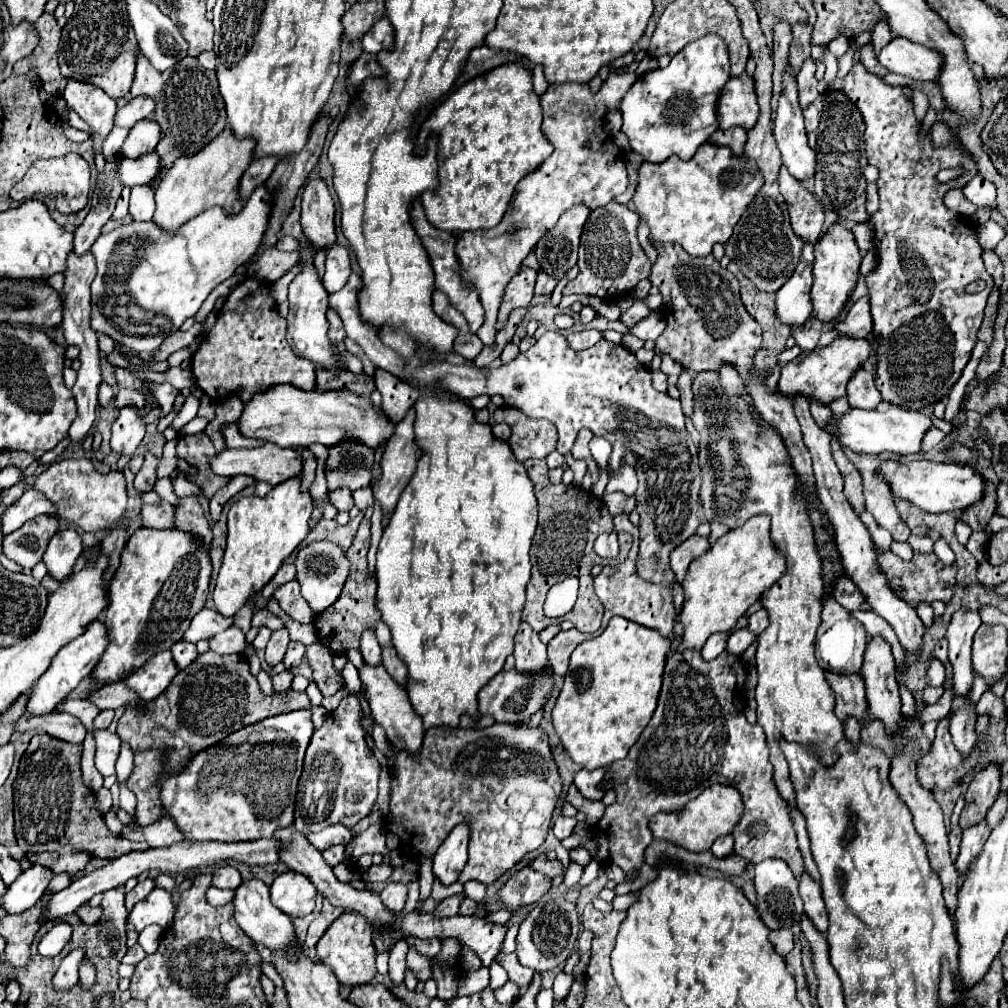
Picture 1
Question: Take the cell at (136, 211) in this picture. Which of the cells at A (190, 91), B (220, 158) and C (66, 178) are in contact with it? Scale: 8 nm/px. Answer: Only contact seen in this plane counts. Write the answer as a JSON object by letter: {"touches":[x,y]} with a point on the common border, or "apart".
{"A":"apart","B":{"touches":[155,201]},"C":"apart"}

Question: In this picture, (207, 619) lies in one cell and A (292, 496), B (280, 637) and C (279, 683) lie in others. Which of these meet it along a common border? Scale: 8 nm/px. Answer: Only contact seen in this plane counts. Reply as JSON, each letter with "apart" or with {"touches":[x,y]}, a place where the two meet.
{"A":{"touches":[223,614]},"B":"apart","C":"apart"}

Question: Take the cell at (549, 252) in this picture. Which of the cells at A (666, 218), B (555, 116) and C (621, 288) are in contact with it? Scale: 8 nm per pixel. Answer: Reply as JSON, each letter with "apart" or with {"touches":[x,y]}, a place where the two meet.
{"A":"apart","B":{"touches":[558,219]},"C":{"touches":[580,236]}}

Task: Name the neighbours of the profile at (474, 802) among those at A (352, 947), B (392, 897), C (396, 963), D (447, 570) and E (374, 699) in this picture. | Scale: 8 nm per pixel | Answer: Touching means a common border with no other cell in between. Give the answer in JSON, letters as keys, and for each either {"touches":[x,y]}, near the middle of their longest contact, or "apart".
{"A":"apart","B":"apart","C":"apart","D":{"touches":[443,727]},"E":{"touches":[409,751]}}

